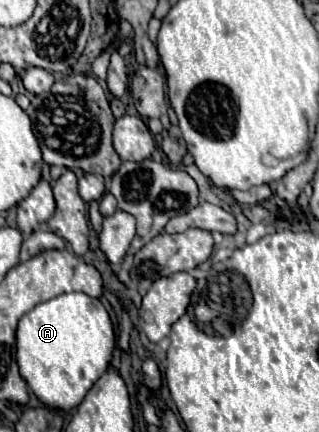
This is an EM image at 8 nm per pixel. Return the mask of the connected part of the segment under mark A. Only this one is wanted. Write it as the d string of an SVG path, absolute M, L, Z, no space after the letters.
M63 293L39 303L19 319L17 365L23 381L47 407L75 409L93 383L107 371L115 349L115 331L103 303L85 293Z

